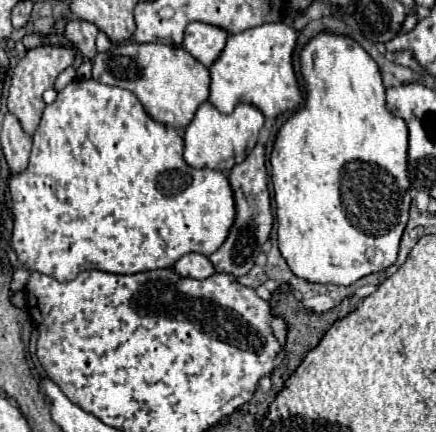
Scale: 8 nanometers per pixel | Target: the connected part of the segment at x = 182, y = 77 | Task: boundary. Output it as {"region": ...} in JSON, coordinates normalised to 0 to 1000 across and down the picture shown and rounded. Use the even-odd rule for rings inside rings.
{"region":[[[280,100],[261,104],[252,123],[225,123],[211,146],[216,183],[243,197],[298,206],[312,215],[339,266],[408,303],[417,303],[417,294],[445,275],[454,238],[477,234],[482,220],[482,160],[454,146],[422,109],[408,104]]]}

